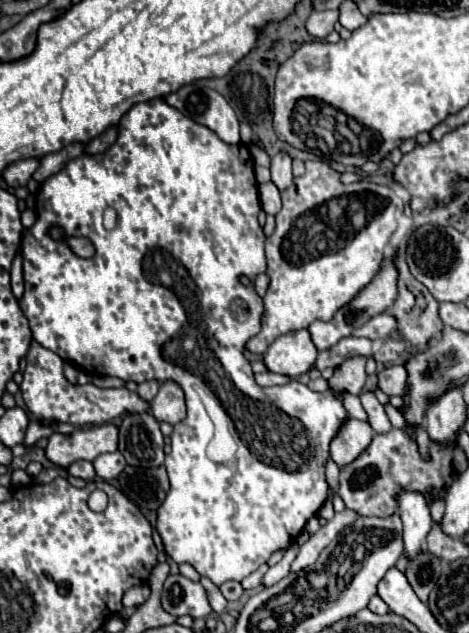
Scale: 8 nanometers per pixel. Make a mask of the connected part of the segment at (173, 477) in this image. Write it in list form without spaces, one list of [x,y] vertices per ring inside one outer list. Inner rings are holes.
[[[155,98],[149,102],[135,104],[129,112],[123,114],[119,122],[119,136],[115,144],[97,156],[81,154],[79,158],[67,162],[67,166],[47,178],[37,196],[37,220],[35,224],[23,232],[21,242],[21,256],[23,256],[23,282],[25,292],[19,300],[19,306],[29,320],[33,338],[45,346],[47,350],[59,354],[65,362],[75,364],[83,372],[91,376],[115,376],[125,382],[133,380],[137,384],[151,382],[151,380],[173,380],[185,392],[187,417],[173,426],[171,434],[171,454],[165,458],[165,468],[169,474],[171,490],[163,506],[157,510],[157,532],[163,538],[165,552],[177,564],[189,562],[201,576],[207,576],[215,586],[221,586],[227,580],[241,582],[251,572],[255,572],[261,564],[265,564],[273,552],[285,550],[305,528],[307,520],[319,512],[327,498],[327,482],[325,482],[325,462],[329,458],[329,442],[339,430],[339,426],[347,420],[347,412],[343,404],[333,396],[331,390],[313,392],[299,380],[291,380],[285,386],[271,386],[261,388],[255,378],[249,362],[243,356],[245,342],[261,330],[261,314],[263,314],[263,300],[253,290],[253,280],[259,272],[265,272],[265,254],[263,254],[263,230],[259,226],[259,190],[253,174],[253,158],[245,144],[227,144],[223,142],[213,130],[197,124],[195,120],[183,116],[179,110],[169,106],[163,98]],[[105,208],[115,208],[117,212],[117,226],[107,230],[103,226],[103,212]],[[59,226],[63,234],[69,236],[87,236],[95,244],[95,256],[85,260],[71,252],[65,240],[55,240],[51,236],[51,228]]]

